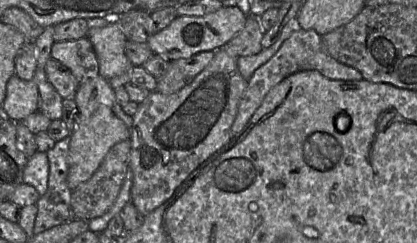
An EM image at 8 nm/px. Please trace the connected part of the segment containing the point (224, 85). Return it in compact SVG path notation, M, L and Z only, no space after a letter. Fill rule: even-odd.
M218 49L215 51L214 57L210 63L193 79L190 84L183 87L180 91L171 95L164 95L155 90L150 92L145 100L138 104L137 111L133 116L130 137L130 170L132 174L130 202L135 206L139 213L143 216L147 216L157 207L169 200L173 196L175 190L197 167L204 163L214 152L231 142L231 127L236 118L239 102L247 88L247 85L247 80L245 80L239 72L237 57L228 53L225 49Z

